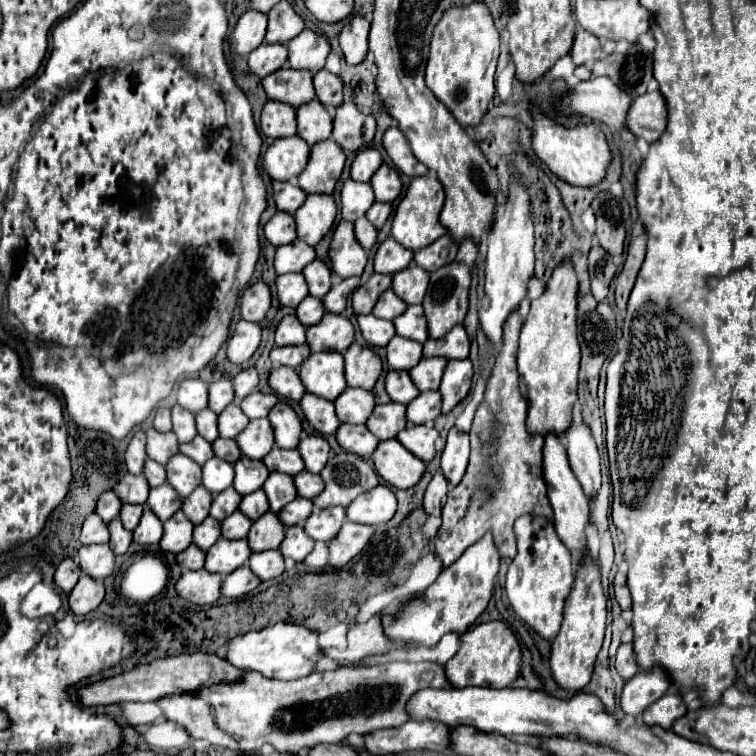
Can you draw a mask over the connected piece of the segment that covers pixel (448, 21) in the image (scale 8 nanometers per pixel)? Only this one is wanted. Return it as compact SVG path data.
M484 3L452 7L434 29L426 65L426 87L448 107L462 127L476 127L494 97L494 71L498 61L498 31Z

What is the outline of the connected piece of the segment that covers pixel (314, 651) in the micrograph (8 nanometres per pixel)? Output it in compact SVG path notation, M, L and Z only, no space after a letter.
M276 623L260 631L250 631L246 635L230 639L226 645L228 651L224 659L238 669L258 671L264 677L278 677L278 679L306 677L314 671L314 663L322 657L316 637L318 635L314 631L308 631L306 627L294 623Z

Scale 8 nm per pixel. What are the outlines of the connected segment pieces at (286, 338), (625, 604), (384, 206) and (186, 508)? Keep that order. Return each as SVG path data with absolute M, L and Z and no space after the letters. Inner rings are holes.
M286 315L276 327L274 343L276 345L300 345L300 343L306 343L304 325L294 315Z
M616 573L616 577L614 577L614 597L616 597L616 601L618 601L618 605L622 607L622 609L630 609L632 607L632 599L630 599L630 591L628 591L628 587L626 587L626 574Z
M374 203L368 213L366 213L366 219L372 221L372 225L376 229L382 229L382 225L386 223L386 219L390 217L390 211L392 211L392 205L390 203Z
M196 487L182 503L184 515L194 523L202 523L208 517L208 509L212 503L212 493L208 493L204 487Z

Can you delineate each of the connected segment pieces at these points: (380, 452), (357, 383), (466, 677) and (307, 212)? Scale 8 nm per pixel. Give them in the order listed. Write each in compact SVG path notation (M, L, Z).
M396 439L380 441L372 453L372 463L376 473L396 489L408 489L416 485L424 473L424 461L412 457L412 453L406 451Z
M352 343L344 351L344 373L348 387L372 389L382 373L382 361L368 347Z
M488 621L488 623L480 623L474 629L470 629L468 633L464 633L462 637L462 647L460 651L444 665L446 671L446 679L452 687L470 687L470 685L478 685L478 687L494 687L494 689L502 689L502 687L510 687L520 671L520 659L522 659L522 651L520 651L520 643L514 635L514 631L502 623L502 621Z
M308 195L304 205L294 213L298 239L314 247L332 229L334 217L336 203L332 195Z

